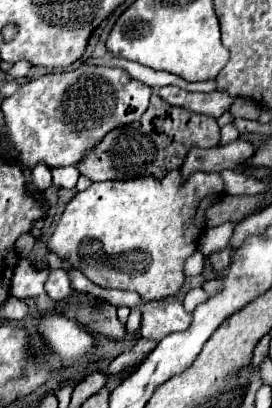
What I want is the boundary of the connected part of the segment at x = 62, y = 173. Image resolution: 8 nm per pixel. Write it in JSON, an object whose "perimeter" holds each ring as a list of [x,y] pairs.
{"perimeter":[[[64,168],[64,170],[52,170],[54,186],[58,188],[74,188],[80,172],[76,168]]]}

